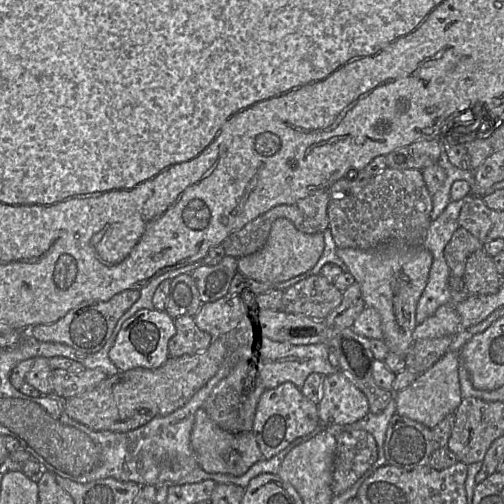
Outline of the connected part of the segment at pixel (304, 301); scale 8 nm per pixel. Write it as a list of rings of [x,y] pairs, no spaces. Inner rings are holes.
[[[317,274],[297,282],[284,291],[282,310],[325,321],[329,313],[340,305],[342,298],[343,292],[333,282],[322,274]]]

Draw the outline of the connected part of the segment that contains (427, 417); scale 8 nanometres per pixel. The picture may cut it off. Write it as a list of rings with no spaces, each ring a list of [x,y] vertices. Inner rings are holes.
[[[447,351],[428,370],[418,374],[409,386],[395,394],[396,413],[426,427],[434,427],[447,415],[454,413],[463,399],[458,368],[459,352]]]

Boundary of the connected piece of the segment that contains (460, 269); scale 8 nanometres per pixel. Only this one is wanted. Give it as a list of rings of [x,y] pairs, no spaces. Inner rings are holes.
[[[463,227],[457,228],[444,249],[450,274],[463,278],[467,259],[474,252],[483,249],[483,244]]]

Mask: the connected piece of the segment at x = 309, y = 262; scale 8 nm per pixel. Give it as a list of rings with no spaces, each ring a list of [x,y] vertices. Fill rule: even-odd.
[[[278,218],[272,224],[265,245],[257,252],[237,258],[237,268],[245,278],[265,283],[280,283],[312,269],[324,250],[322,232],[309,234],[298,230],[287,218]]]

